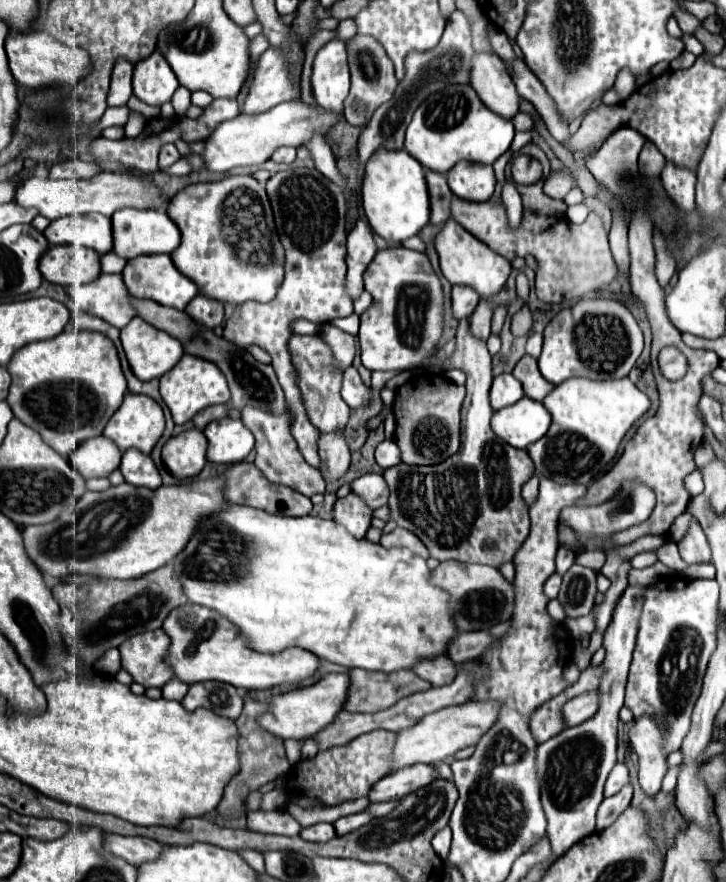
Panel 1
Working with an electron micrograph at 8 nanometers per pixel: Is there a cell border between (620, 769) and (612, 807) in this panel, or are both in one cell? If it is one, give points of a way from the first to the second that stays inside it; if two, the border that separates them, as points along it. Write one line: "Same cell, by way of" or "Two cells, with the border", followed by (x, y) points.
Two cells, with the border (605, 798), (613, 797), (614, 795), (616, 795), (616, 793), (619, 793), (623, 788), (625, 788), (627, 784), (629, 784), (630, 781)

